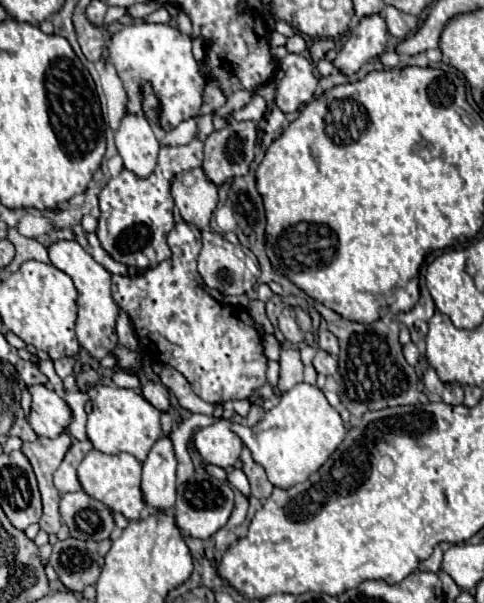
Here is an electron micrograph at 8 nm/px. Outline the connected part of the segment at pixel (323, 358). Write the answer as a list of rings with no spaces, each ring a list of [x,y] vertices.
[[[317,344],[313,346],[315,348],[315,358],[313,358],[313,366],[315,366],[315,370],[317,370],[317,374],[323,374],[323,376],[329,376],[329,374],[335,374],[335,370],[337,370],[337,360],[331,356],[331,354],[327,354],[327,352],[323,352]]]

